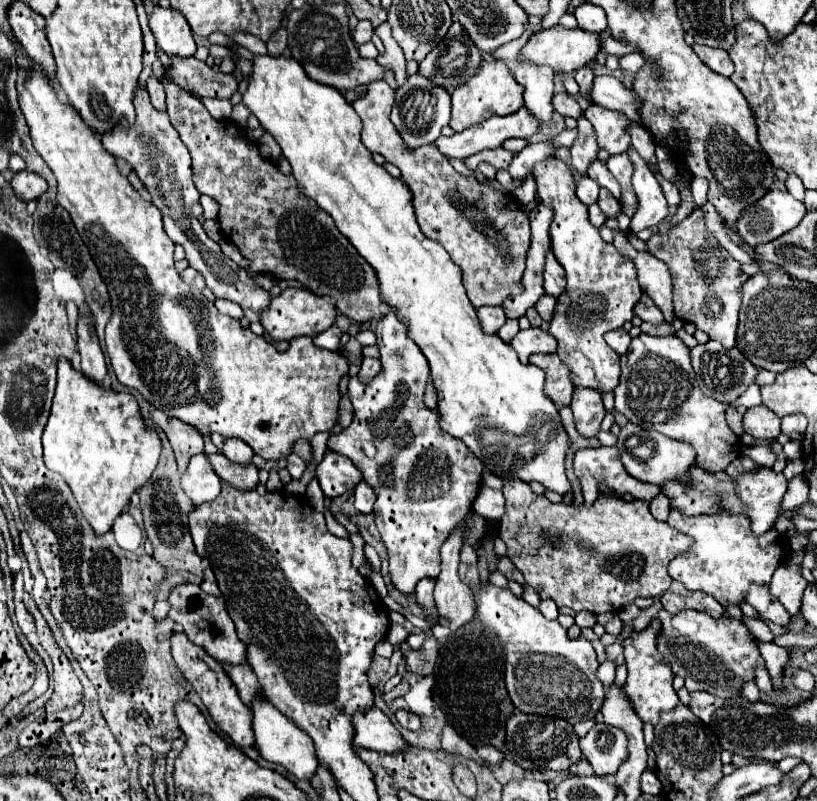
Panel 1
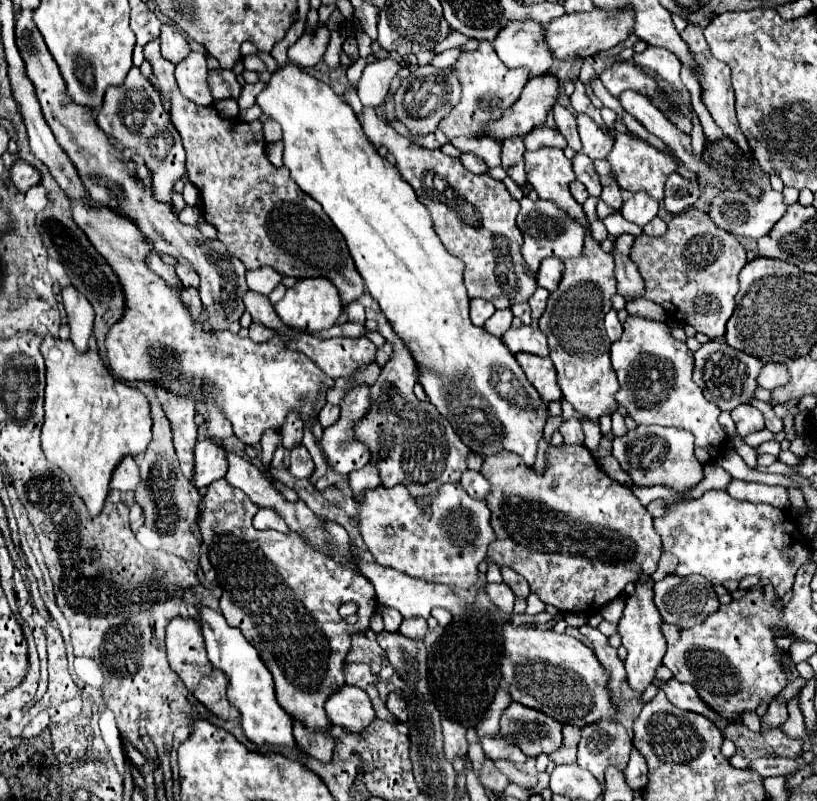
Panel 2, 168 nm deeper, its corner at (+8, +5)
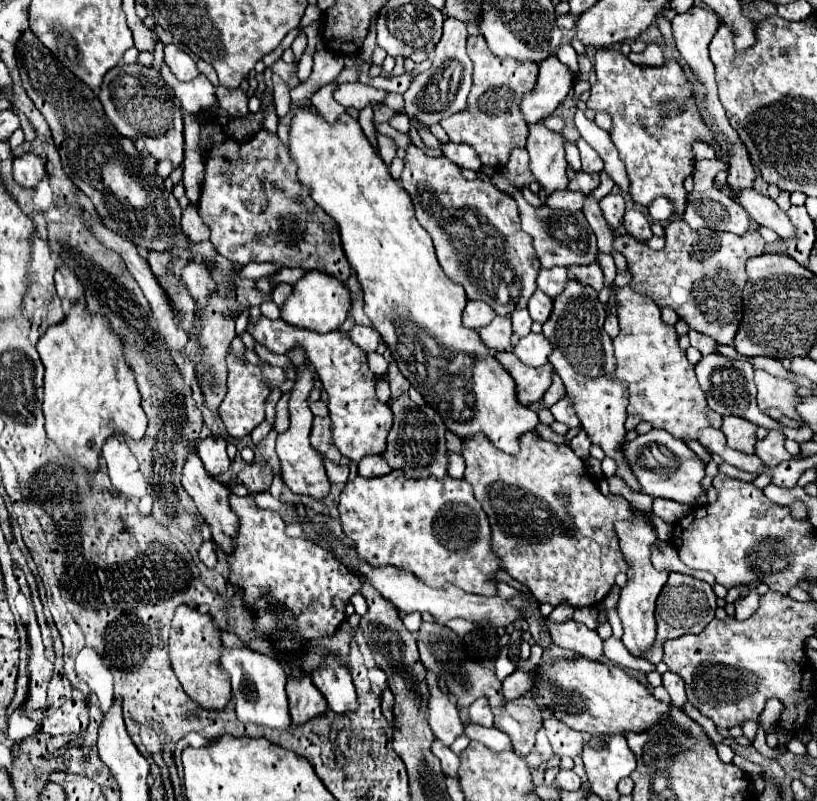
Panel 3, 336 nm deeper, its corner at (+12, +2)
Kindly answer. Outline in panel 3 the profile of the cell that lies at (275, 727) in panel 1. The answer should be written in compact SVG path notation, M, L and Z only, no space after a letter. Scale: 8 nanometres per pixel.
M222 644L222 654L218 658L218 666L230 676L232 696L236 704L236 716L242 724L260 724L268 728L286 730L288 722L288 698L284 692L286 674L280 670L276 660L258 654L250 648L228 648Z

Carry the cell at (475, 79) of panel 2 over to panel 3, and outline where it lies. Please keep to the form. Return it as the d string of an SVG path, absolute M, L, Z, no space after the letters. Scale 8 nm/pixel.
M482 34L468 38L468 56L474 64L474 84L468 96L468 106L460 114L452 114L440 126L446 130L452 142L468 144L478 152L482 164L502 168L514 146L526 146L528 126L520 118L520 100L532 90L538 74L538 64L534 62L508 62L496 58Z

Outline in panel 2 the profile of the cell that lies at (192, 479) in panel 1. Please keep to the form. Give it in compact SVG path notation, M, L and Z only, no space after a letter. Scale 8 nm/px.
M204 439L196 443L196 469L194 469L194 485L204 491L212 481L222 479L226 475L226 451L212 439Z

